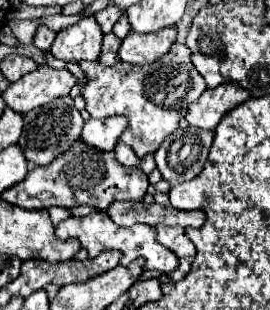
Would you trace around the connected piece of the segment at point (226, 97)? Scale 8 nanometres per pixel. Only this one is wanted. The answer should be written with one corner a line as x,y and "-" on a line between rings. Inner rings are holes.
222,83
216,89
206,89
198,101
194,101
186,111
186,121
192,127
216,129
218,121
236,105
250,99
250,91
238,83

